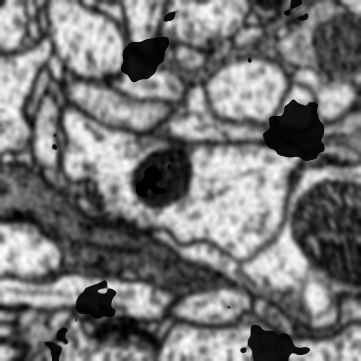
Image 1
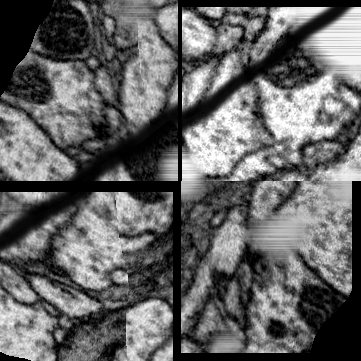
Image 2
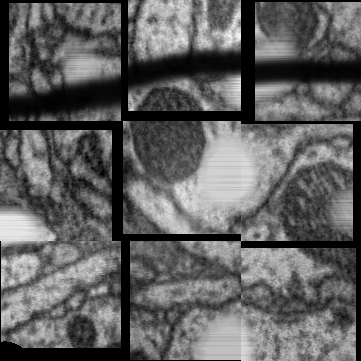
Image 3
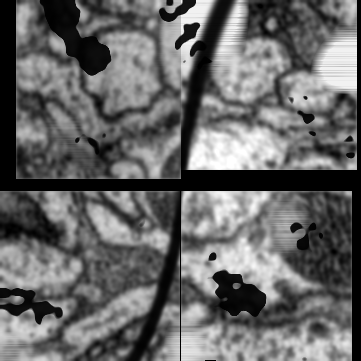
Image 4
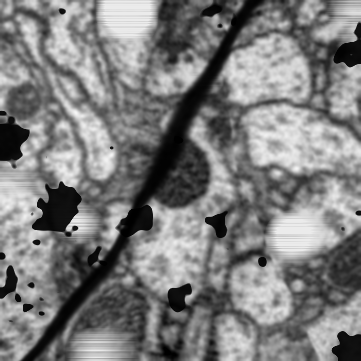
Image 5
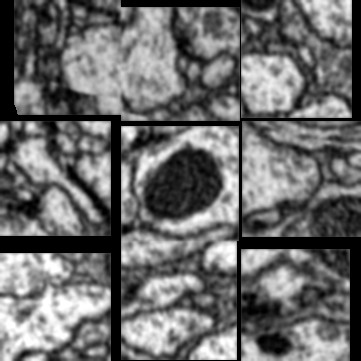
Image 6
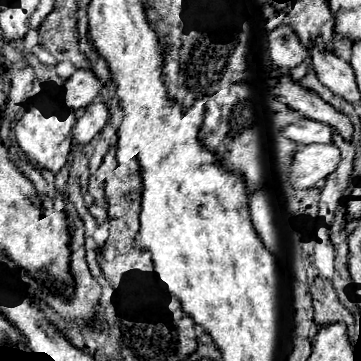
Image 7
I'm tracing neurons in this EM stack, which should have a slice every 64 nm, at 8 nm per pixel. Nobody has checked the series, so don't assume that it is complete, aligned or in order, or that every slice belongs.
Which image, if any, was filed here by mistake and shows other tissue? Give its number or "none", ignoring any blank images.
7

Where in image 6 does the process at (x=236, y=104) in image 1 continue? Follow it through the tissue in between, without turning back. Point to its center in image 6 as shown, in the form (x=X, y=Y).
(x=267, y=82)

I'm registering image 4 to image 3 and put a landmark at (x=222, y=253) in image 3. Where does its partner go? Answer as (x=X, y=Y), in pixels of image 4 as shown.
(x=193, y=275)

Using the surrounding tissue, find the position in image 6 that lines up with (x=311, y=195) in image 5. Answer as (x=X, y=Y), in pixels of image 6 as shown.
(x=191, y=40)

